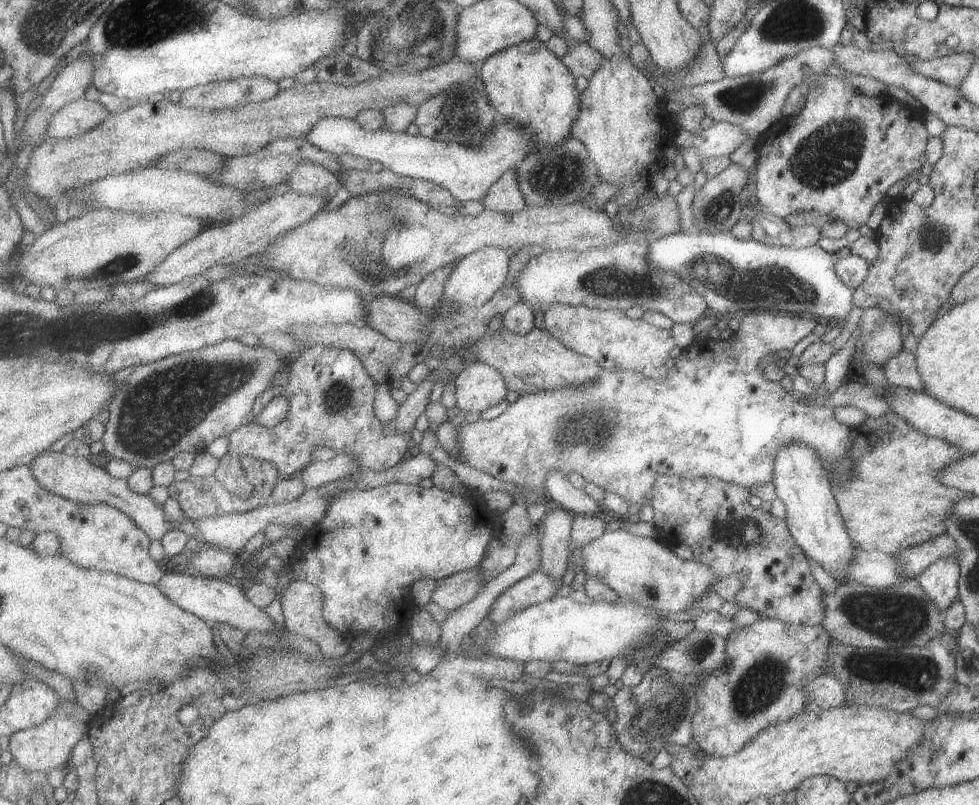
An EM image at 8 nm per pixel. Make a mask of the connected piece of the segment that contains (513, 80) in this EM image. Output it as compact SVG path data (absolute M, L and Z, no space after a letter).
M538 38L522 42L494 54L481 65L486 92L499 115L514 120L520 128L530 128L538 136L537 150L564 144L573 138L574 124L582 112L583 92L578 90L578 77L560 55Z

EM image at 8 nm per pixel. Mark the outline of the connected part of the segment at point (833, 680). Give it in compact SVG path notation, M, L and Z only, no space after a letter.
M832 674L816 676L808 682L808 700L813 708L831 709L847 706L844 684Z

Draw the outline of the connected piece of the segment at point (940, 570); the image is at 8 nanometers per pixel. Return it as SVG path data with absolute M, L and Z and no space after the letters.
M938 558L917 578L938 610L948 610L959 598L960 565L956 558Z

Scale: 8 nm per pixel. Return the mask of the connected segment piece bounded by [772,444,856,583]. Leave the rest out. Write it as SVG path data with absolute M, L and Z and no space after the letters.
M786 444L774 458L774 478L772 478L777 496L786 507L787 525L796 544L804 550L804 554L812 561L817 562L838 583L844 583L844 576L848 566L854 558L854 542L846 532L844 519L834 496L828 470L822 466L816 450L806 444Z

